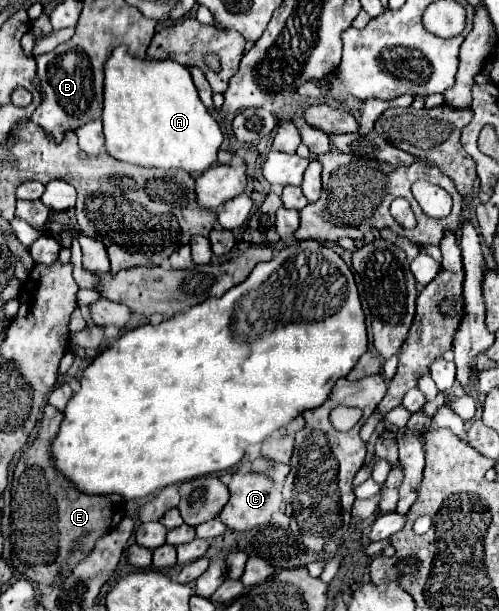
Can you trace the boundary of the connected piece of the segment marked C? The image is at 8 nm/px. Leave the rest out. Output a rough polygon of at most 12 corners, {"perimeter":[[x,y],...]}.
{"perimeter":[[234,472],[220,512],[238,532],[268,524],[284,500],[266,474]]}

